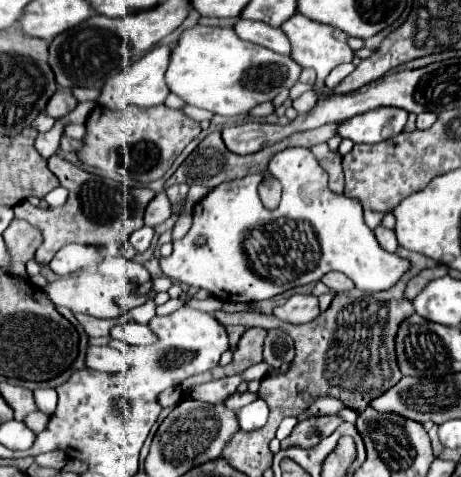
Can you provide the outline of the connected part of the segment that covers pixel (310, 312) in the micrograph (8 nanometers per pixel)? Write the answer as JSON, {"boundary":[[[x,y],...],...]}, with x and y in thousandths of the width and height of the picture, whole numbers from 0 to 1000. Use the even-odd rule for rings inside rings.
{"boundary":[[[640,616],[618,637],[597,642],[592,658],[618,675],[631,675],[631,679],[662,679],[662,675],[683,671],[696,658],[696,650],[692,650],[688,621]]]}

